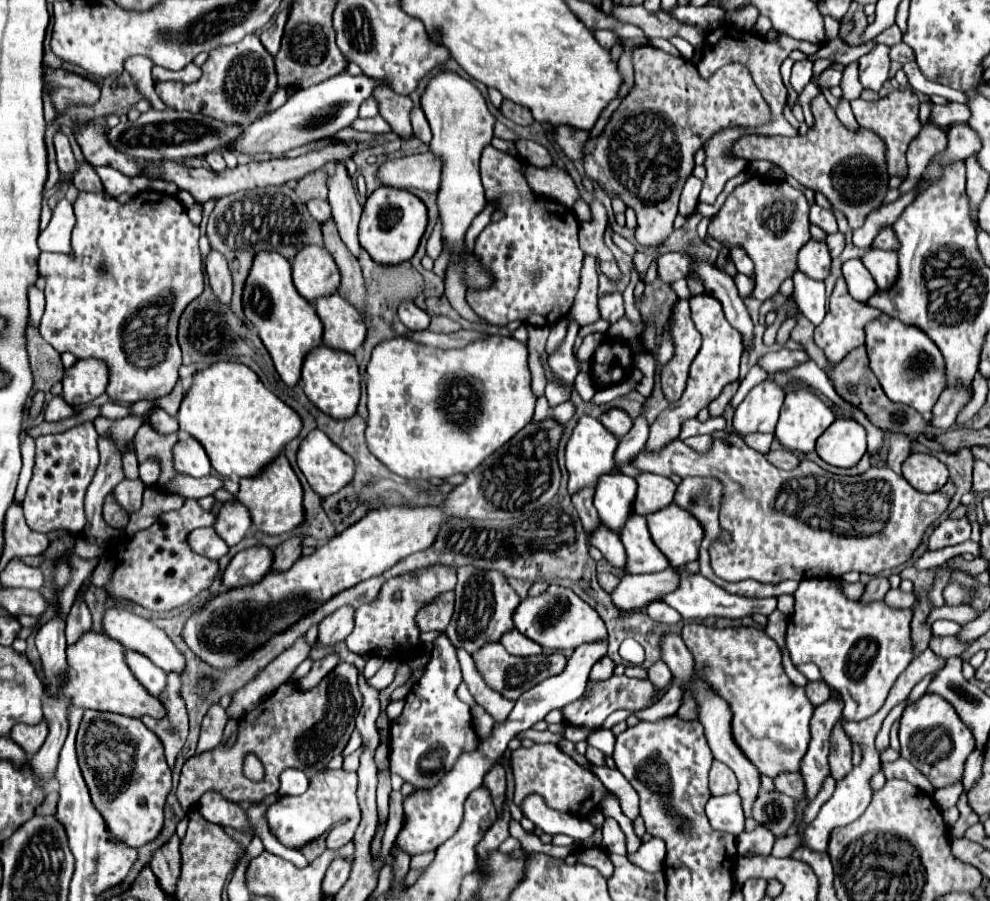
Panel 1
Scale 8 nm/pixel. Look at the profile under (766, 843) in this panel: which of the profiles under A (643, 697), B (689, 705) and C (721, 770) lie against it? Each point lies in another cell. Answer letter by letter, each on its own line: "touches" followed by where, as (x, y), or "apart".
A: apart
B: apart
C: apart

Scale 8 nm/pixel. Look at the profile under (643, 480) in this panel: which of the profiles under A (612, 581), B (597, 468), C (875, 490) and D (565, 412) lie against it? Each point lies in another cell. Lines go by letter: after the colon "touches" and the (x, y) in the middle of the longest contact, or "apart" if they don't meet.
A: apart
B: apart
C: touches (656, 474)
D: apart

